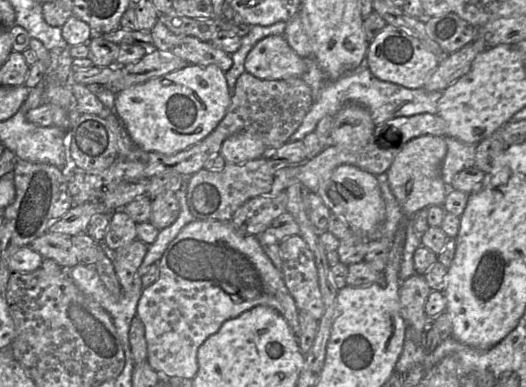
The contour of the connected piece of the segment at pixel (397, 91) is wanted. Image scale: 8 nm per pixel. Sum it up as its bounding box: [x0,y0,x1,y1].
[288,63,442,142]

